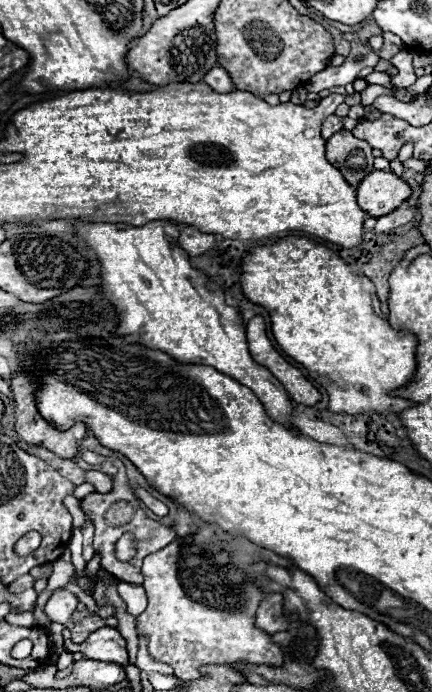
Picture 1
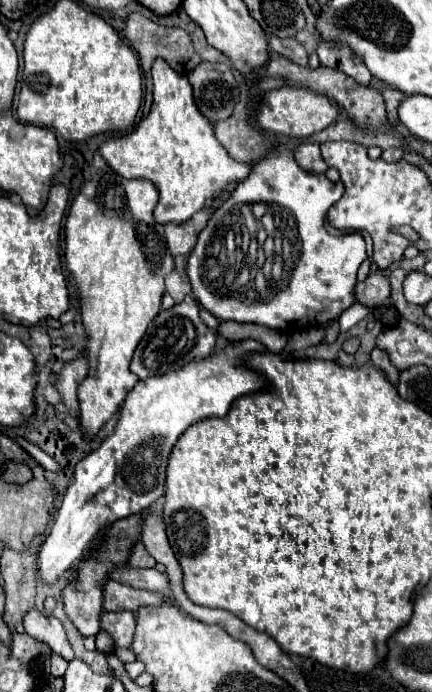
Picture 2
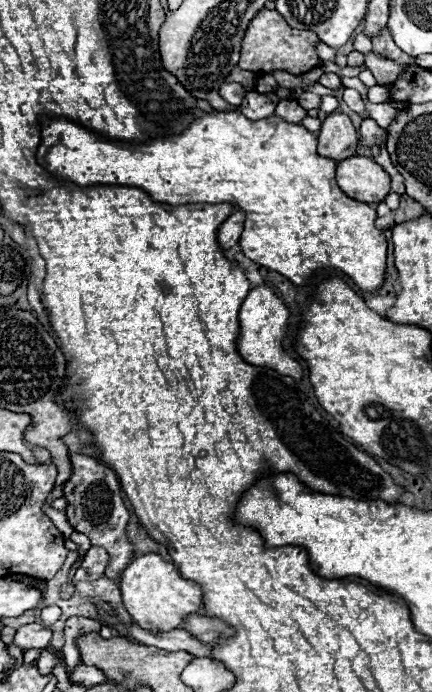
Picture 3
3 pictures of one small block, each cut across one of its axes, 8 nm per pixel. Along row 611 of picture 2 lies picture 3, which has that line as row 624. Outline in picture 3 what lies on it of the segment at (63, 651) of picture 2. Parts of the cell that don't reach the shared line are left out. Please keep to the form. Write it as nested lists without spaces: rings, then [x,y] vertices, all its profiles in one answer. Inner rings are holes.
[[[26,624],[18,628],[14,636],[14,646],[20,650],[30,650],[30,648],[46,648],[50,644],[52,630],[40,626],[40,624]]]

